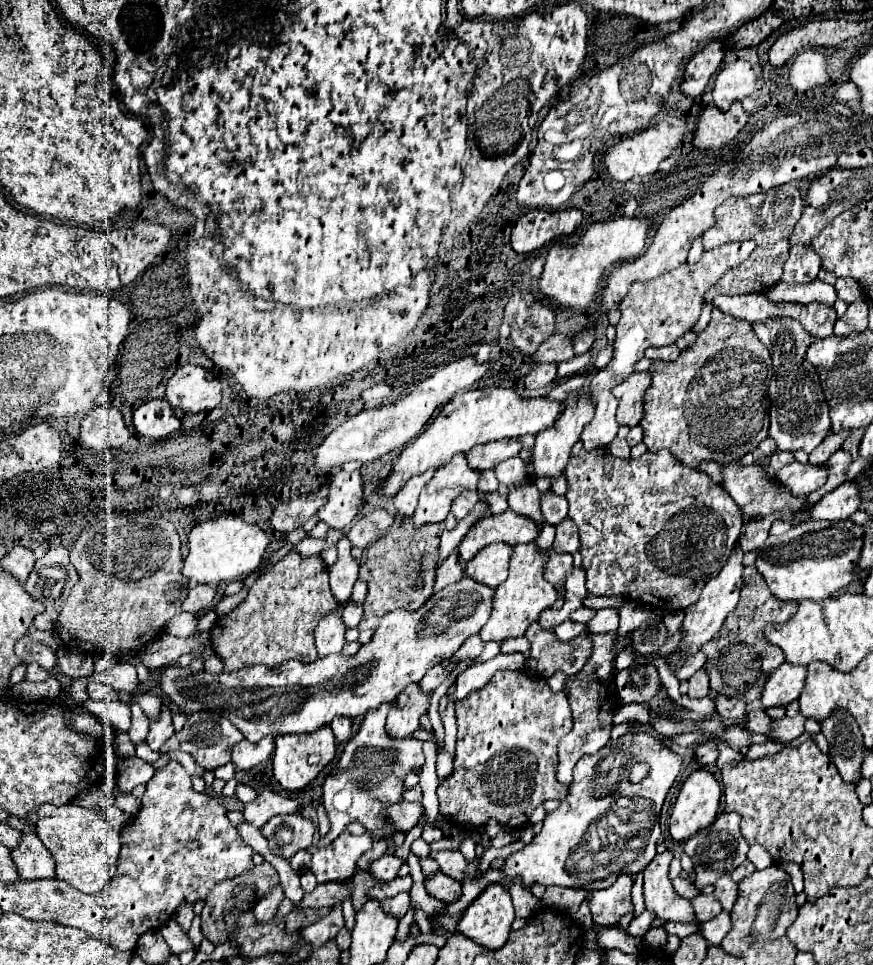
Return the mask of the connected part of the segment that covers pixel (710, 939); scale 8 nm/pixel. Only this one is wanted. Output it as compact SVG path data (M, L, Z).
M720 913L714 919L702 924L702 935L710 945L720 945L720 941L730 931L730 915Z

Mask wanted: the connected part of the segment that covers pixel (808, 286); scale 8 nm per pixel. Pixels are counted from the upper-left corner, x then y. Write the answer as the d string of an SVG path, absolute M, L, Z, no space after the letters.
M814 279L804 285L778 283L774 291L768 291L768 297L772 297L774 301L788 301L788 303L818 303L820 301L828 305L834 305L838 299L834 287L832 291L826 293L826 283L820 279Z

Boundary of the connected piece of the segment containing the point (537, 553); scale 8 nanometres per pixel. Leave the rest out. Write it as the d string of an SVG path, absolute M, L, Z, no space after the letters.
M526 543L526 545L516 545L512 549L512 559L510 559L510 573L508 579L496 587L494 593L494 605L492 605L492 615L484 629L480 631L482 641L504 641L508 637L522 637L526 629L536 621L536 617L554 605L558 599L558 591L548 585L544 579L544 565L548 561L548 555L536 547L536 543Z

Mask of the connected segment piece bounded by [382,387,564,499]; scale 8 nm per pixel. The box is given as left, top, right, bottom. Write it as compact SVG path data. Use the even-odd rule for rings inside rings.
M470 389L464 391L464 397L454 397L448 401L440 413L426 425L426 429L406 445L406 449L398 455L390 475L384 479L384 497L392 499L410 481L414 475L422 475L428 469L438 469L448 463L456 453L470 451L476 445L484 445L502 437L524 437L536 435L542 429L554 425L556 417L564 411L564 401L552 401L548 397L532 397L524 399L520 395L498 395L488 397L486 389Z

